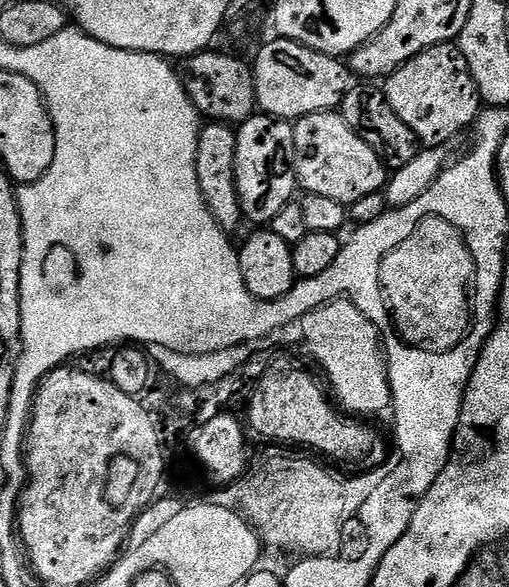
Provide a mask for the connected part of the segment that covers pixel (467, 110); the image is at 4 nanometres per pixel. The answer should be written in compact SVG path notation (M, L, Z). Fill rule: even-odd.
M453 44L432 46L419 52L419 56L407 60L407 64L384 79L383 89L391 108L395 108L395 116L411 128L418 143L429 148L448 147L456 134L476 123L483 109L471 68L467 68L467 60L463 60L460 49Z

